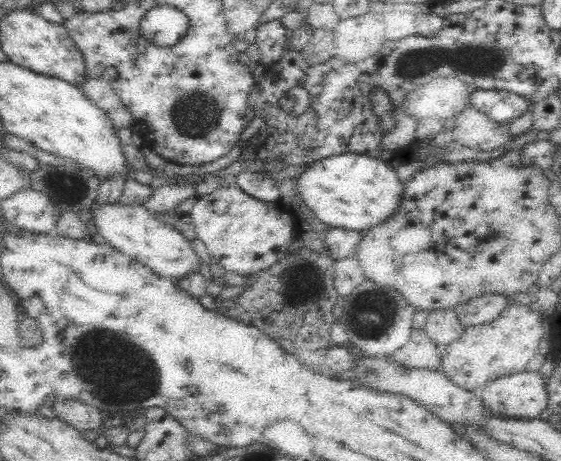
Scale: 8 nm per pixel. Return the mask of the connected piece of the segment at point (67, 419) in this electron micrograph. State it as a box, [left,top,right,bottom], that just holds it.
[53,398,102,438]

